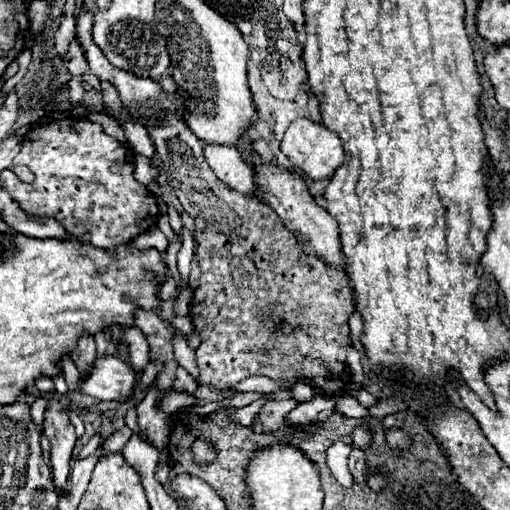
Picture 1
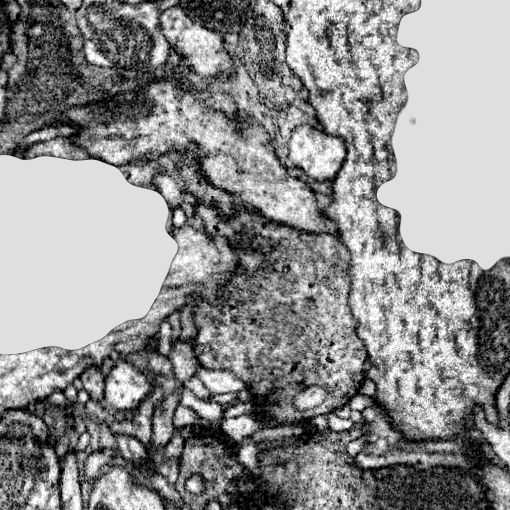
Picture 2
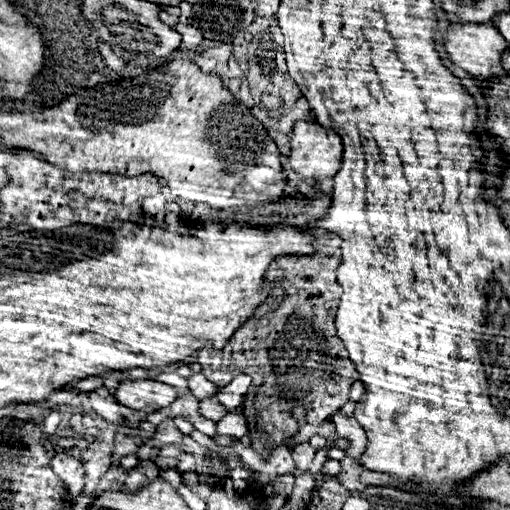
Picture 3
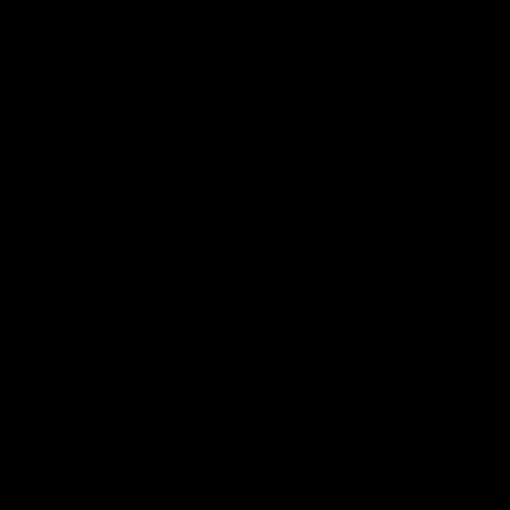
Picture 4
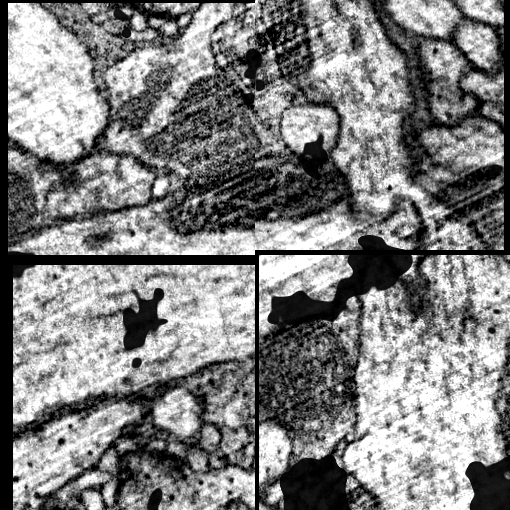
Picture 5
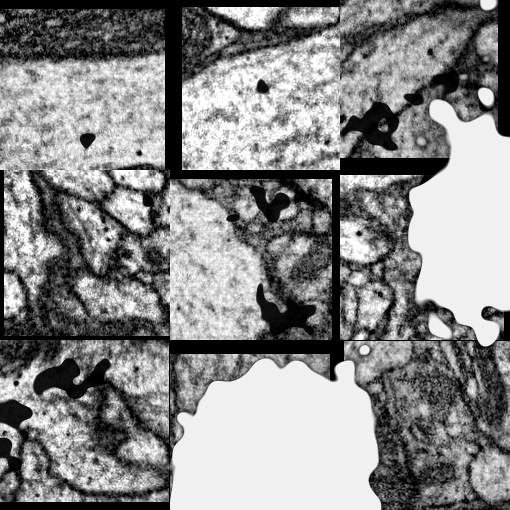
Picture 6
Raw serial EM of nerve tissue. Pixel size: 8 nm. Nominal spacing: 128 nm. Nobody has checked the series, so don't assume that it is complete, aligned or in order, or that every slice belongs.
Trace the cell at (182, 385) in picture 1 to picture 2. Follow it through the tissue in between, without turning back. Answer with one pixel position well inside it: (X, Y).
(194, 385)

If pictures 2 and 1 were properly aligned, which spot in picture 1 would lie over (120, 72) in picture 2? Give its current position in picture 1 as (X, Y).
(122, 66)

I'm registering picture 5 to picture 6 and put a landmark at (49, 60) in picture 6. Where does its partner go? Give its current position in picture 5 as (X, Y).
(235, 220)

